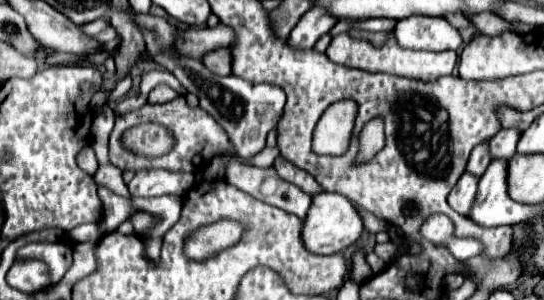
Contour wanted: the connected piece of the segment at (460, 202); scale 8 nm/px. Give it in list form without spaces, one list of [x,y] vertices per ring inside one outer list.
[[[465,173],[457,185],[453,187],[453,191],[449,193],[449,205],[451,209],[455,209],[459,215],[467,215],[473,201],[475,201],[475,193],[477,193],[477,177],[469,177],[469,173]]]

